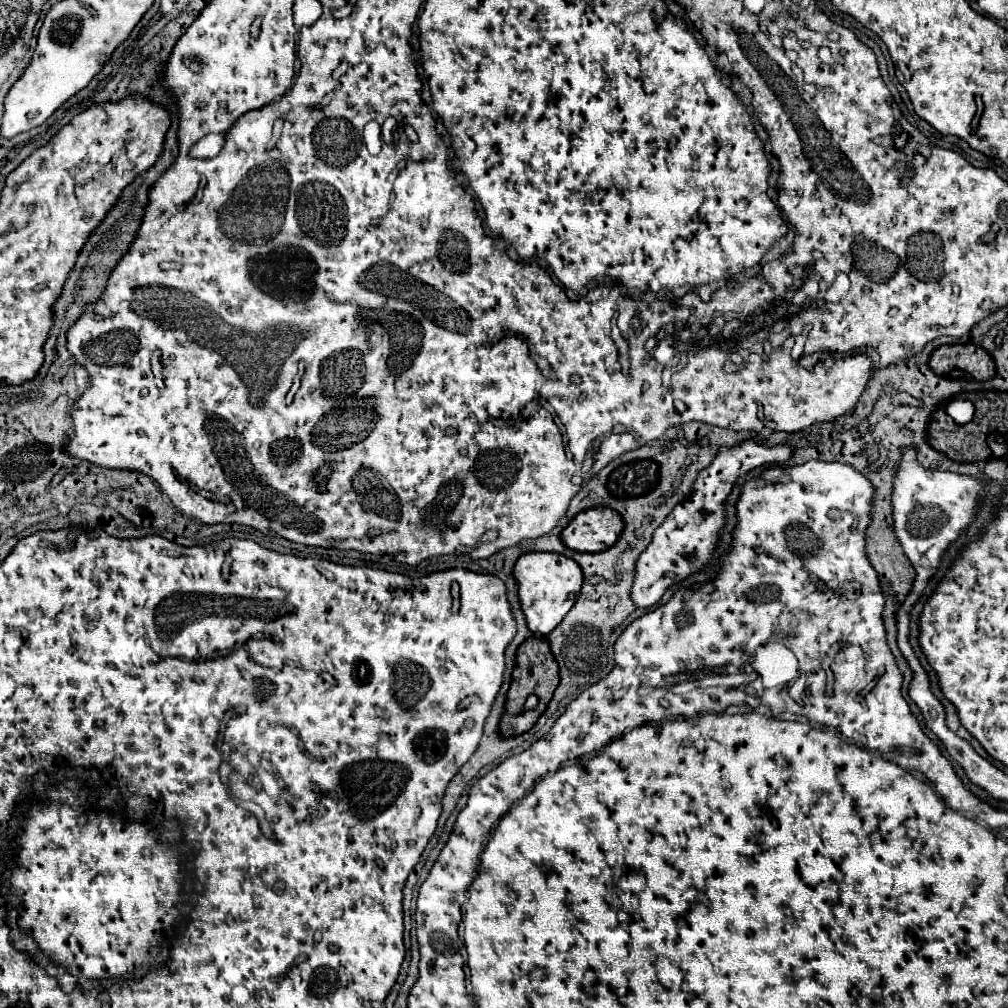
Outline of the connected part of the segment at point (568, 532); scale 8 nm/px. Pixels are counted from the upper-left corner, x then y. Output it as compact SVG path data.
M592 507L578 513L562 529L560 541L574 551L598 553L616 543L622 533L622 519L610 507Z

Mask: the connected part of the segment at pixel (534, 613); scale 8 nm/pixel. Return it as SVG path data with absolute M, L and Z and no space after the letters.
M526 553L514 565L514 579L518 583L520 607L530 633L548 635L572 609L582 587L582 569L576 561L558 553Z

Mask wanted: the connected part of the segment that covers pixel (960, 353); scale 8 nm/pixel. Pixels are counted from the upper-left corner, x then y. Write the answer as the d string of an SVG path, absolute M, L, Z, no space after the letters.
M956 343L936 347L928 359L930 371L936 375L948 375L960 369L964 377L974 381L988 381L996 375L996 365L992 357L974 343Z

